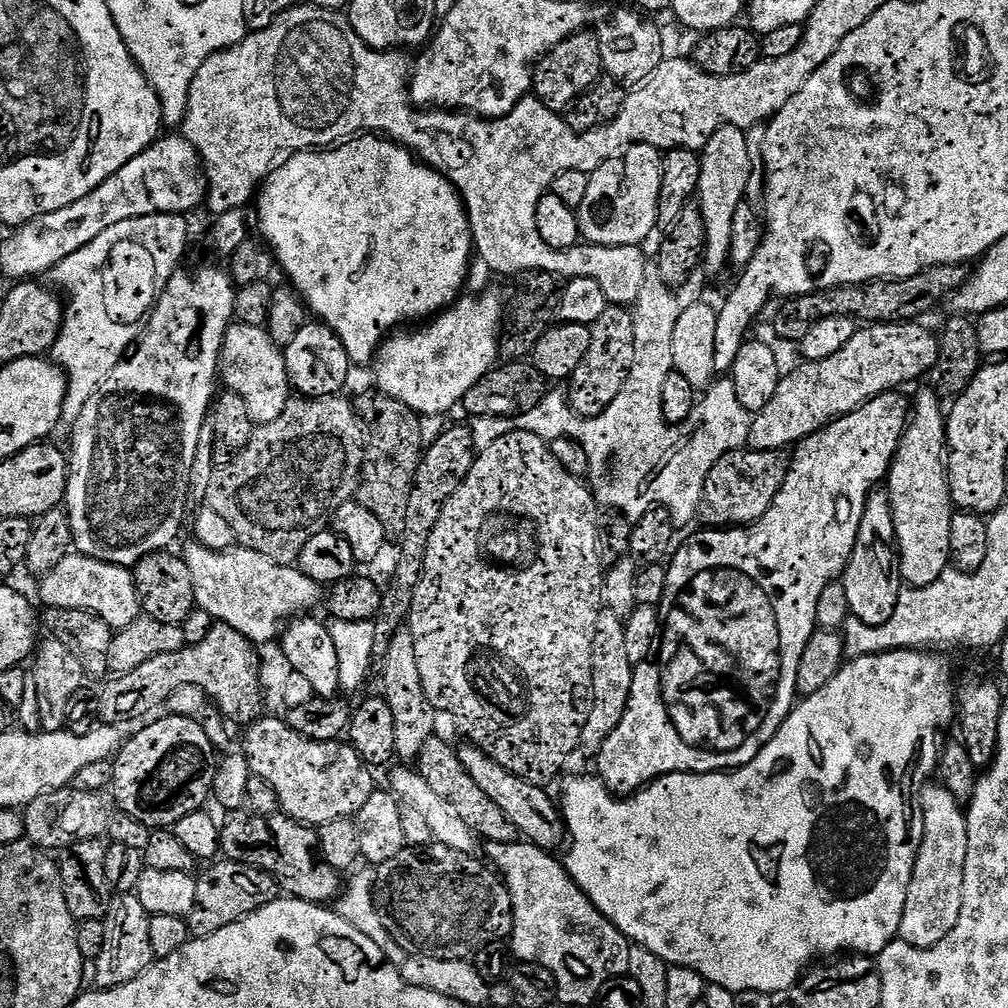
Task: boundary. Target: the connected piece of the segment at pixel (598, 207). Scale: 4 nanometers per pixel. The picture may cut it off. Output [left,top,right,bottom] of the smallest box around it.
[578,143,661,248]

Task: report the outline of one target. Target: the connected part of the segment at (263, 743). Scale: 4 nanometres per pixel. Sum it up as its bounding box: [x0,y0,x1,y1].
[243,719,374,826]

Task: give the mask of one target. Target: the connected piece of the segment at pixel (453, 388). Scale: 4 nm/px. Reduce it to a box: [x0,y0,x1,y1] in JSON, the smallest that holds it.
[374,292,506,417]

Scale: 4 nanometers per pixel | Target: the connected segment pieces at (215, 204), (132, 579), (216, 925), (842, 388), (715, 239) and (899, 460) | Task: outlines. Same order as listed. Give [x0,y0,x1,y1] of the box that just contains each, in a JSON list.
[[182,2,358,214],[40,554,142,630],[187,858,282,938],[747,322,940,452],[698,124,754,273],[886,392,954,588]]

